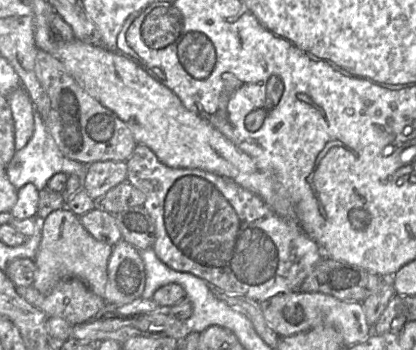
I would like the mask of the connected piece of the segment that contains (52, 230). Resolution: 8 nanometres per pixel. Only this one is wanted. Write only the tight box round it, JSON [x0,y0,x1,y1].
[32,208,113,298]

